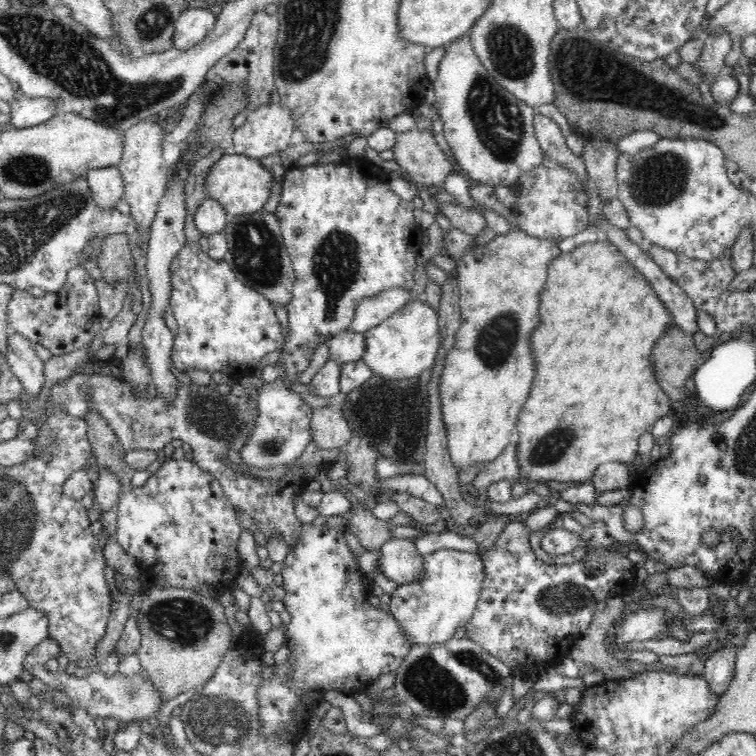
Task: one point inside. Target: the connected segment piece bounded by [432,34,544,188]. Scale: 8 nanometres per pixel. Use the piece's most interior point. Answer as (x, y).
(490, 132)

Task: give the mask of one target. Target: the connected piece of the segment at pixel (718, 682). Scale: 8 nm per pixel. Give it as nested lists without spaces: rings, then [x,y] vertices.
[[[722,647],[705,660],[704,678],[710,685],[710,691],[718,696],[724,694],[732,682],[736,652],[732,647]]]

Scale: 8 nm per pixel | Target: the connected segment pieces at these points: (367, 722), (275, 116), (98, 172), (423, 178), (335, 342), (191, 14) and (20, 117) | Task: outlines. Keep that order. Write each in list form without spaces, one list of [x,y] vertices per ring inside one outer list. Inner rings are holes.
[[[330,691],[325,694],[323,700],[328,701],[332,707],[340,708],[346,719],[347,730],[352,736],[363,738],[375,736],[381,732],[375,721],[362,712],[360,705],[351,695]]]
[[[280,103],[248,113],[242,126],[231,132],[232,152],[252,159],[278,154],[288,146],[294,132],[292,114]]]
[[[117,166],[89,170],[86,185],[94,203],[102,210],[114,209],[124,199],[125,184]]]
[[[414,126],[398,133],[390,149],[396,164],[426,189],[438,189],[454,171],[429,130]]]
[[[348,330],[339,331],[328,340],[328,360],[338,364],[356,362],[364,354],[364,335]]]
[[[186,8],[174,24],[173,48],[186,52],[196,47],[215,28],[217,17],[202,8]]]
[[[23,95],[9,105],[14,129],[31,128],[55,117],[55,108],[50,99],[35,99]]]

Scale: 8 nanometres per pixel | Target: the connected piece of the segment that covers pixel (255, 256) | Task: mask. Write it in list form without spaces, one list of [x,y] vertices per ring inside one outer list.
[[[274,213],[235,216],[222,233],[227,240],[223,260],[234,271],[236,279],[262,294],[275,309],[286,307],[292,300],[295,274]]]

